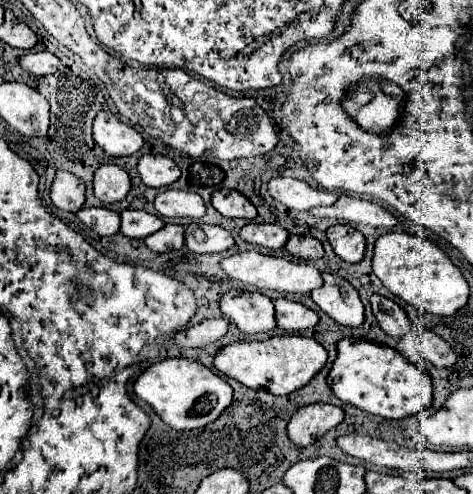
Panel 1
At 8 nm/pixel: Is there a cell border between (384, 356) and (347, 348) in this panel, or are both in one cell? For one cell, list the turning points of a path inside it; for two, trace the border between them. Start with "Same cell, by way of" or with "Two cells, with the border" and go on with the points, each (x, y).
Same cell, by way of (365, 350)

